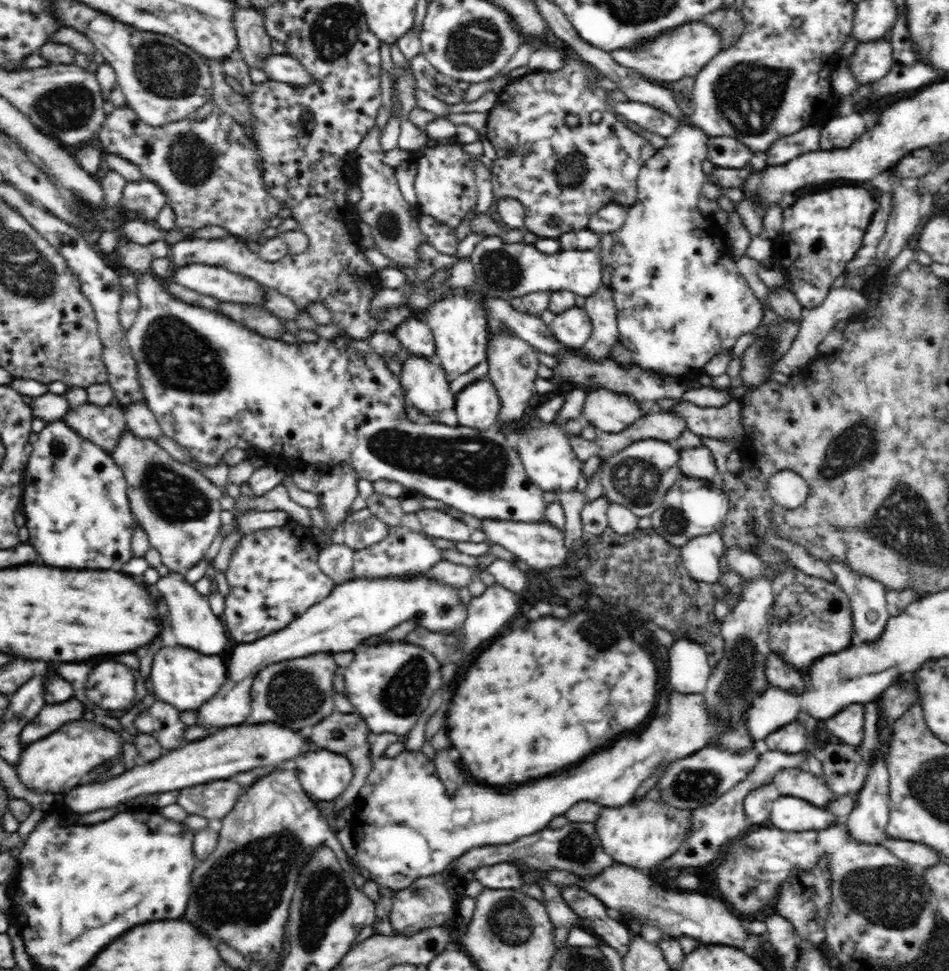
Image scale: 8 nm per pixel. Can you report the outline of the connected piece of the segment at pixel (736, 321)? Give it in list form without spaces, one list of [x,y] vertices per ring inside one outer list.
[[[680,124],[677,131],[666,137],[666,144],[662,149],[657,149],[657,152],[645,162],[642,166],[637,178],[637,202],[634,206],[627,209],[626,220],[622,224],[617,234],[613,235],[613,244],[611,248],[611,255],[614,262],[611,264],[610,284],[608,288],[613,294],[613,301],[616,307],[617,327],[619,330],[619,342],[626,348],[632,350],[633,364],[638,365],[638,368],[643,372],[653,374],[661,380],[668,380],[668,378],[681,377],[685,372],[691,369],[701,369],[712,358],[718,356],[722,352],[728,352],[732,349],[738,337],[742,334],[753,332],[753,330],[761,323],[764,310],[760,300],[754,295],[748,282],[742,274],[738,271],[736,263],[730,259],[726,253],[722,243],[715,240],[710,233],[708,233],[707,216],[698,211],[698,200],[701,196],[702,185],[710,179],[702,169],[702,161],[707,158],[707,144],[709,136],[698,126],[682,125]]]

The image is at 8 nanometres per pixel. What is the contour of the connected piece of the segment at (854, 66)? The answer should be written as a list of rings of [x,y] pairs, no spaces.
[[[885,37],[872,42],[860,42],[855,52],[848,58],[850,70],[859,84],[880,80],[890,72],[894,62],[892,44]]]

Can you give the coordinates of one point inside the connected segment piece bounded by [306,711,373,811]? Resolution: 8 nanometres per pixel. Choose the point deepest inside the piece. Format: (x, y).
(348, 734)

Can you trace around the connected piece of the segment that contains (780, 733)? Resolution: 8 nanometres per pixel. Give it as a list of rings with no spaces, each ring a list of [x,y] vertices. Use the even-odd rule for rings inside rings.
[[[796,720],[769,734],[764,739],[762,747],[786,754],[796,754],[805,749],[807,742],[806,729]]]

